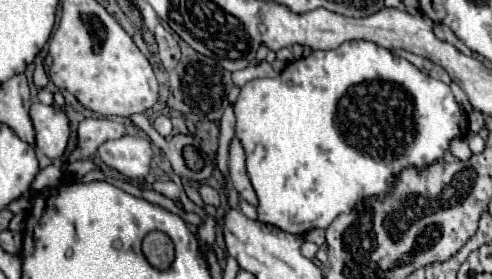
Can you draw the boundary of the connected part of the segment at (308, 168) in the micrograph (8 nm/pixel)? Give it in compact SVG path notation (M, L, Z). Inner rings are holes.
M345 42L335 50L319 50L311 52L307 58L289 62L287 68L275 76L275 78L259 78L251 80L241 88L241 94L235 102L235 118L237 118L237 128L235 134L241 140L245 154L247 154L247 174L251 178L251 184L257 192L259 206L257 206L257 218L265 224L271 224L283 232L303 236L305 232L313 228L327 228L339 214L351 212L355 202L365 198L365 196L381 196L387 194L387 190L393 186L393 176L401 172L405 166L417 166L417 168L427 168L429 164L437 162L449 148L449 142L453 138L467 136L469 126L467 126L467 114L459 108L459 104L453 98L453 92L447 84L441 80L435 80L421 70L417 70L411 62L405 58L395 56L383 46L377 46L375 42Z

